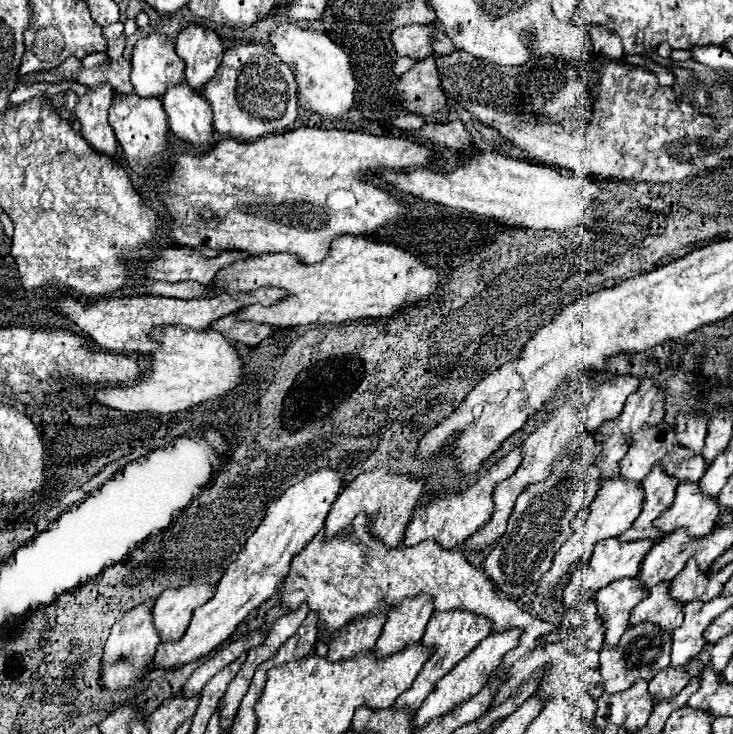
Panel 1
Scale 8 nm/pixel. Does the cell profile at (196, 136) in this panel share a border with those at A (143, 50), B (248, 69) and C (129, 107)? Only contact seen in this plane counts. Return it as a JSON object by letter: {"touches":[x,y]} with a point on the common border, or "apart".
{"A":{"touches":[169,85]},"B":{"touches":[210,108]},"C":{"touches":[165,114]}}

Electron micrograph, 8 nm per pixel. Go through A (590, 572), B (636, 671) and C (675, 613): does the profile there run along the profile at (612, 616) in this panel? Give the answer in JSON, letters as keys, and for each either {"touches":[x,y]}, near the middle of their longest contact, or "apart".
{"A":{"touches":[613,581]},"B":{"touches":[618,640]},"C":{"touches":[635,606]}}

